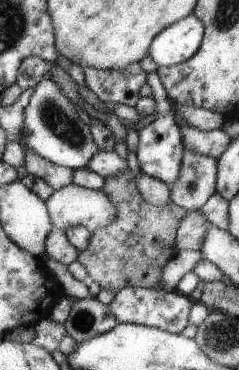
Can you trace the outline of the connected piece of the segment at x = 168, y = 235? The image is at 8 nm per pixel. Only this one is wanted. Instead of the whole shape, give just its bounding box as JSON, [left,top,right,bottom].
[75,169,186,292]

